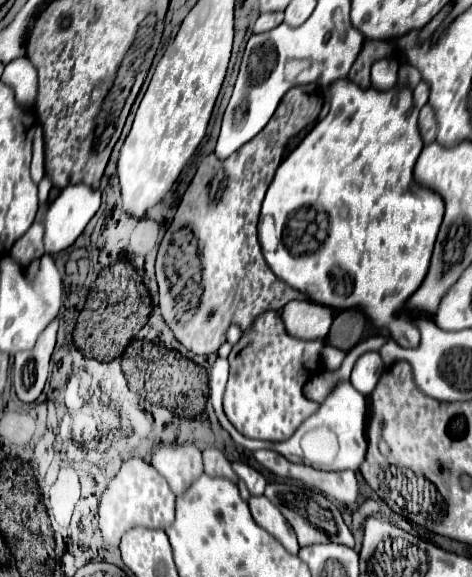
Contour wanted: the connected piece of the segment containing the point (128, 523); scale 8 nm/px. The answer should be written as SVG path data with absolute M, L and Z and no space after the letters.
M131 458L123 464L119 474L111 480L109 488L101 496L99 506L99 528L105 538L105 542L117 546L123 532L135 526L145 528L167 528L175 518L175 494L169 490L169 484L157 470L153 470L151 464Z

